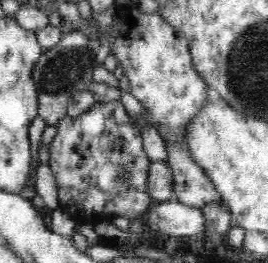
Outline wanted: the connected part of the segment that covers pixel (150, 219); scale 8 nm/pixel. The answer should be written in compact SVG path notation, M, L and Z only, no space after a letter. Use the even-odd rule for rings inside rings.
M175 198L156 202L143 219L145 227L151 232L186 237L203 234L204 239L211 243L210 235L206 234L203 211L197 207L185 206Z

